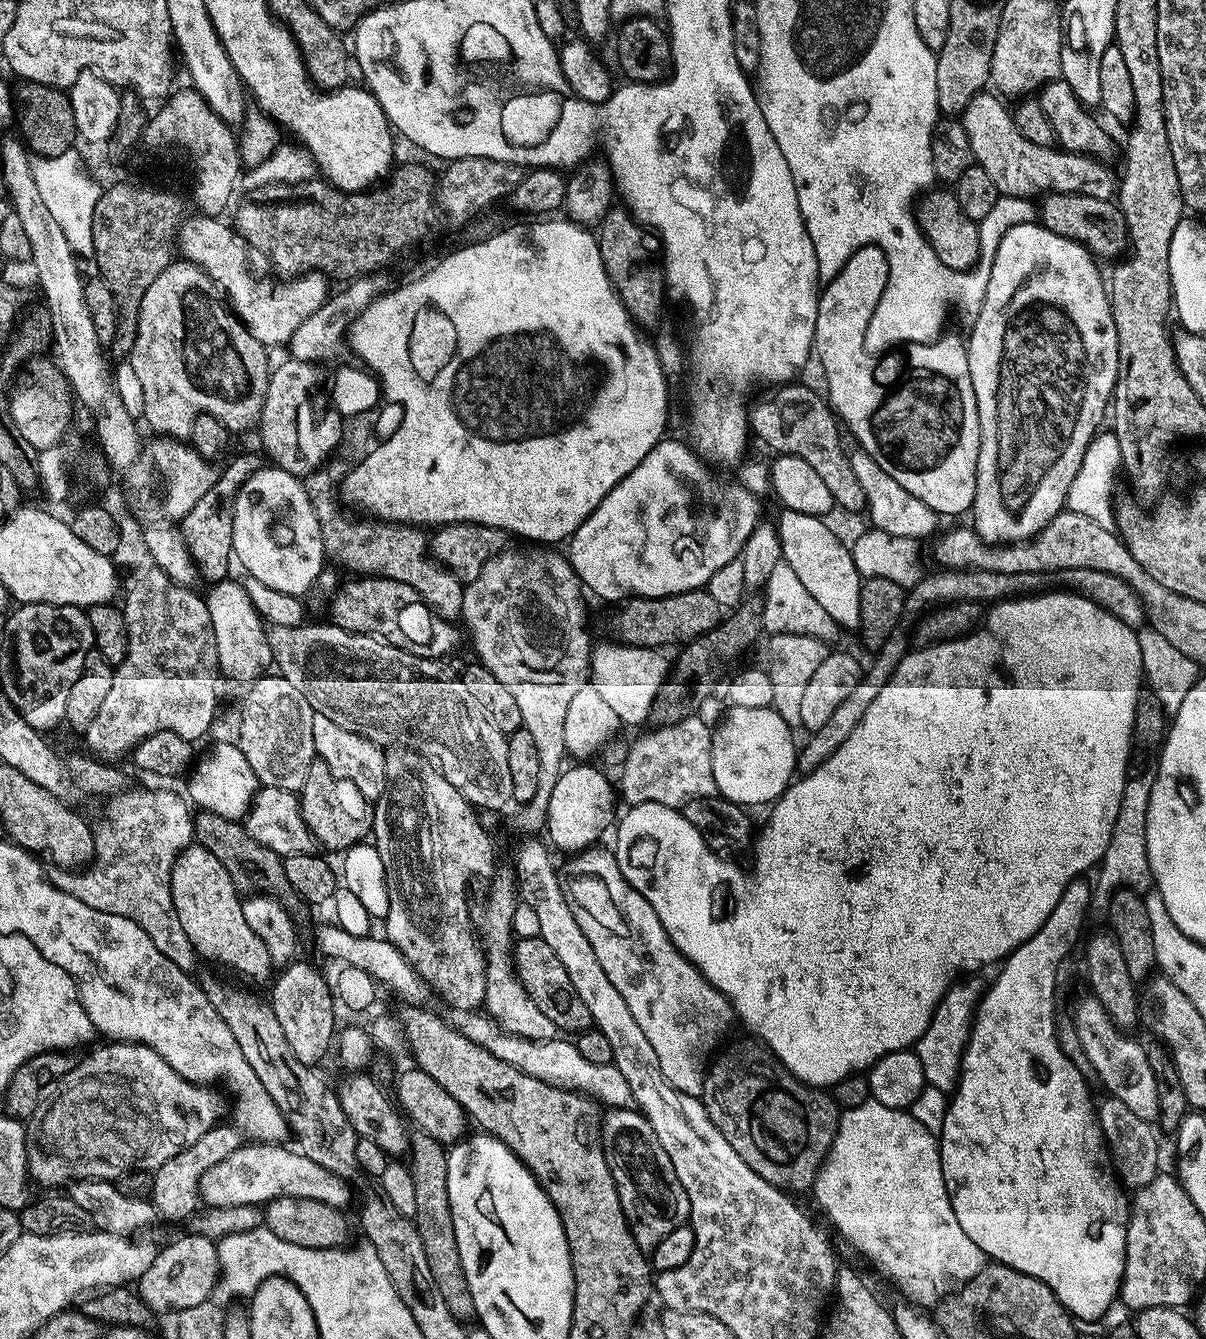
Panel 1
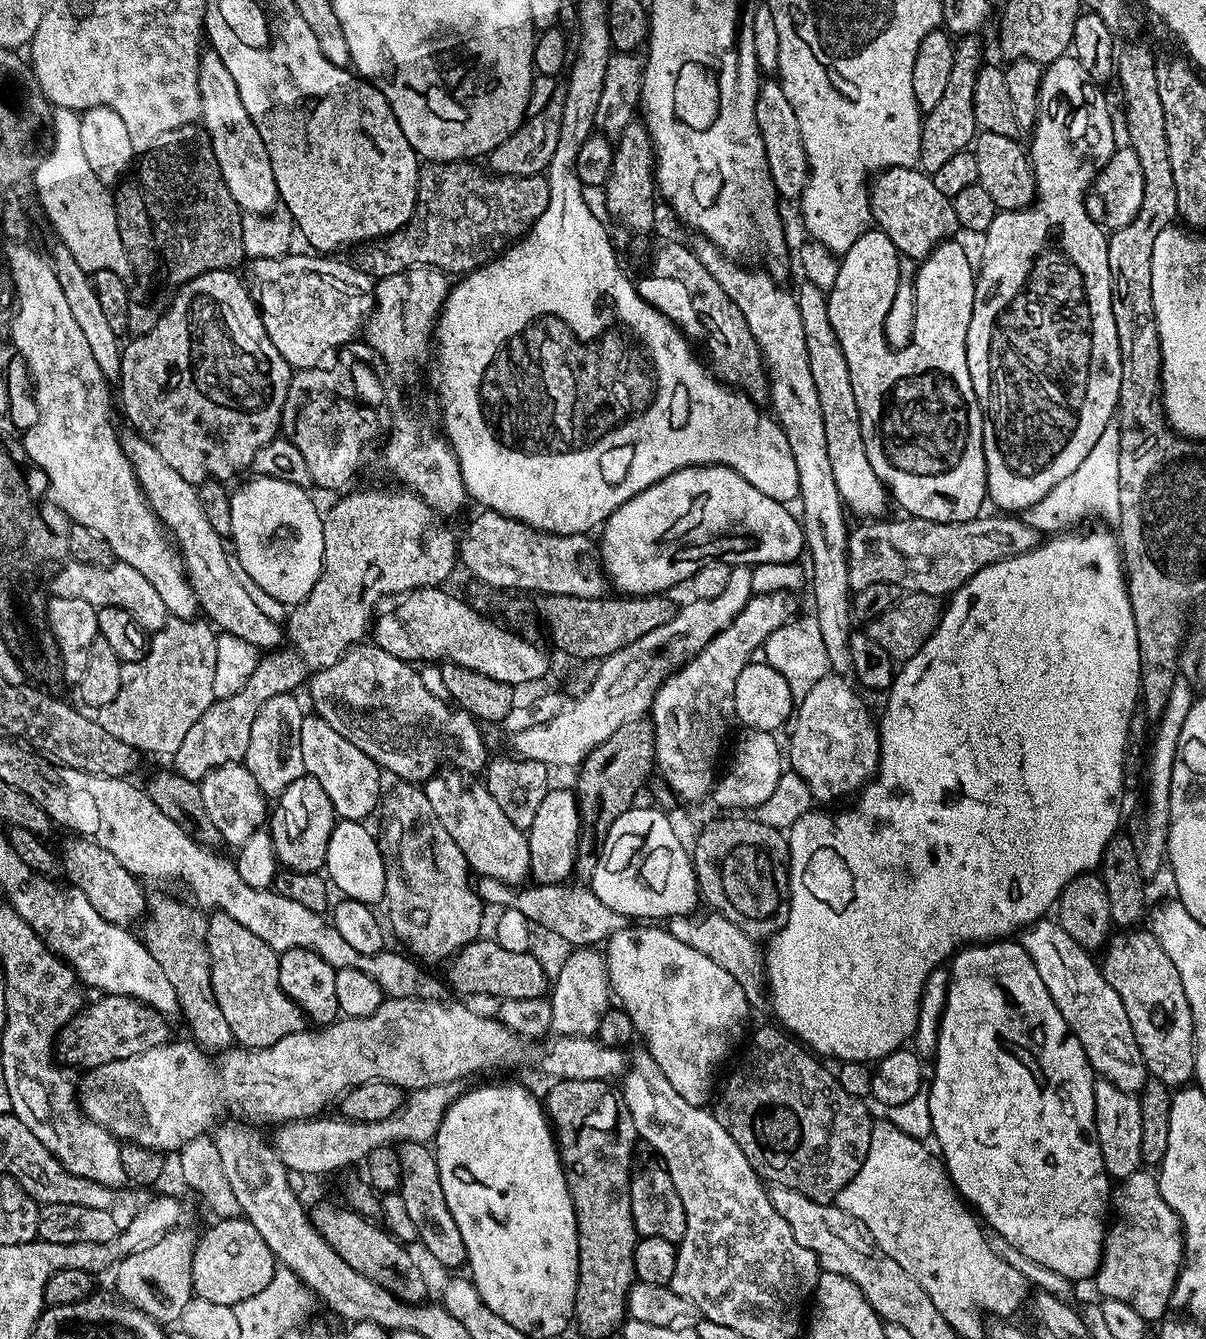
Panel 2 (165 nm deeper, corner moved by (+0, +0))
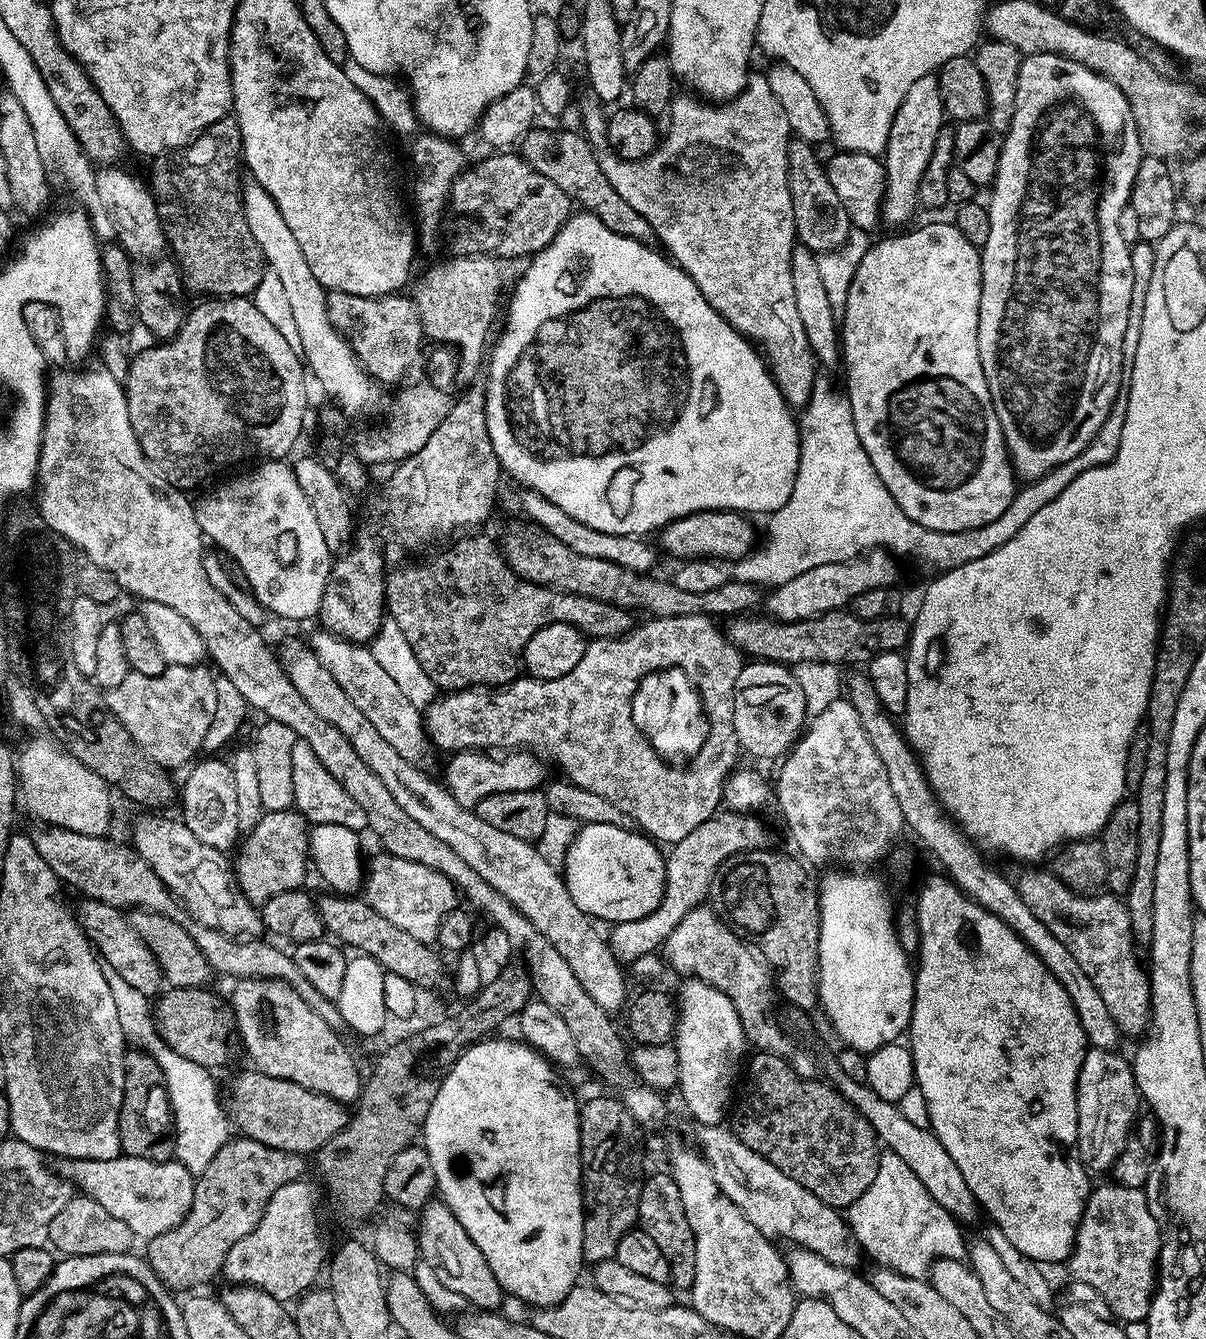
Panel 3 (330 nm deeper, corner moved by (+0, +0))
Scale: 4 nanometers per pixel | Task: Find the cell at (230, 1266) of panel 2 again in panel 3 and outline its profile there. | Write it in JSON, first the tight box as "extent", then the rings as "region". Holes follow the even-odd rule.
{"extent":[223,1178,326,1302],"region":[[[301,1178],[274,1190],[274,1198],[270,1198],[258,1226],[254,1226],[246,1238],[230,1246],[223,1279],[232,1284],[261,1288],[266,1290],[266,1294],[285,1302],[304,1296],[317,1283],[315,1280],[319,1278],[320,1271],[323,1273],[326,1268],[324,1236],[320,1233],[320,1220],[316,1217],[317,1185],[307,1184],[306,1181]]]}

